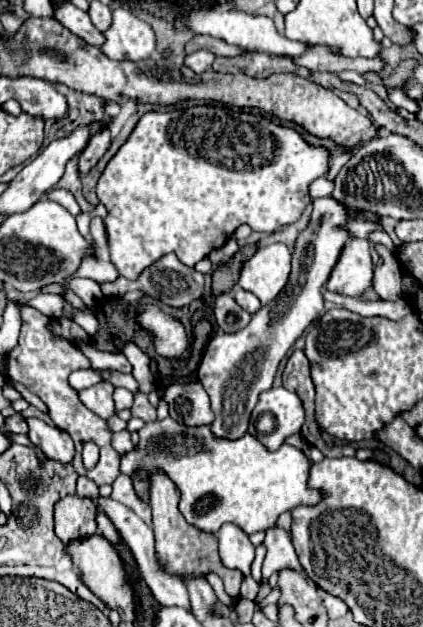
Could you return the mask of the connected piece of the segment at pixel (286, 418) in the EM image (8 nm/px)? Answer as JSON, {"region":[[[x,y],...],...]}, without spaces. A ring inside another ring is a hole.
{"region":[[[270,388],[260,394],[260,400],[256,408],[252,410],[252,420],[248,426],[248,432],[260,440],[268,450],[276,450],[284,444],[284,440],[292,434],[298,434],[304,424],[304,410],[298,394],[286,390],[286,388]],[[270,412],[276,418],[276,428],[268,436],[256,434],[256,420],[260,414]]]}

